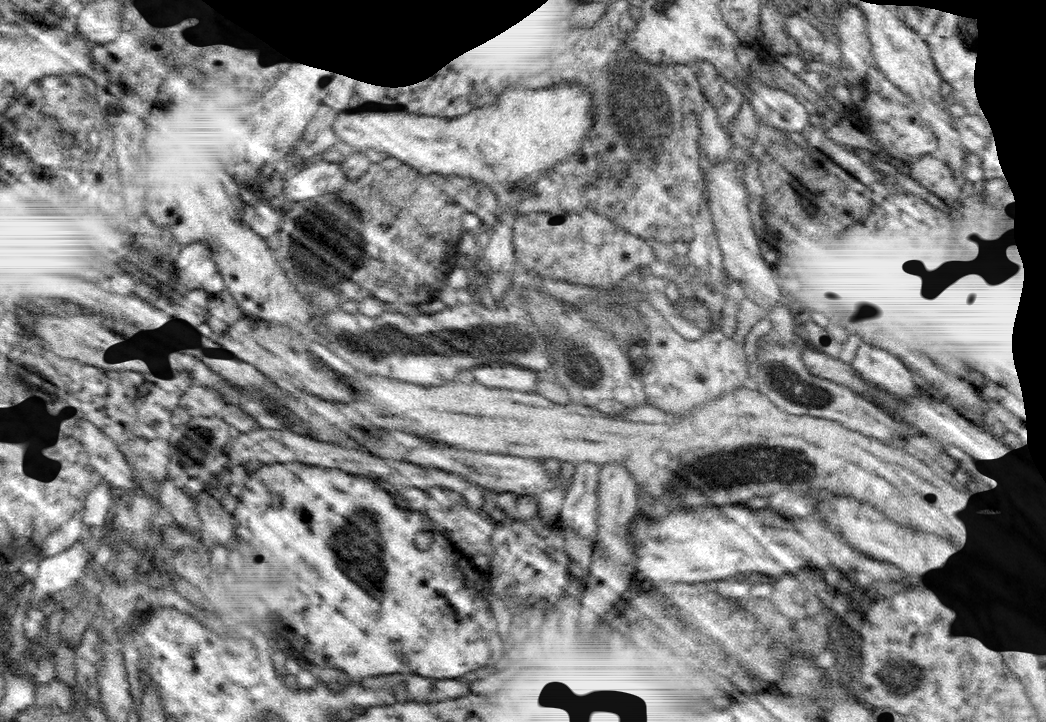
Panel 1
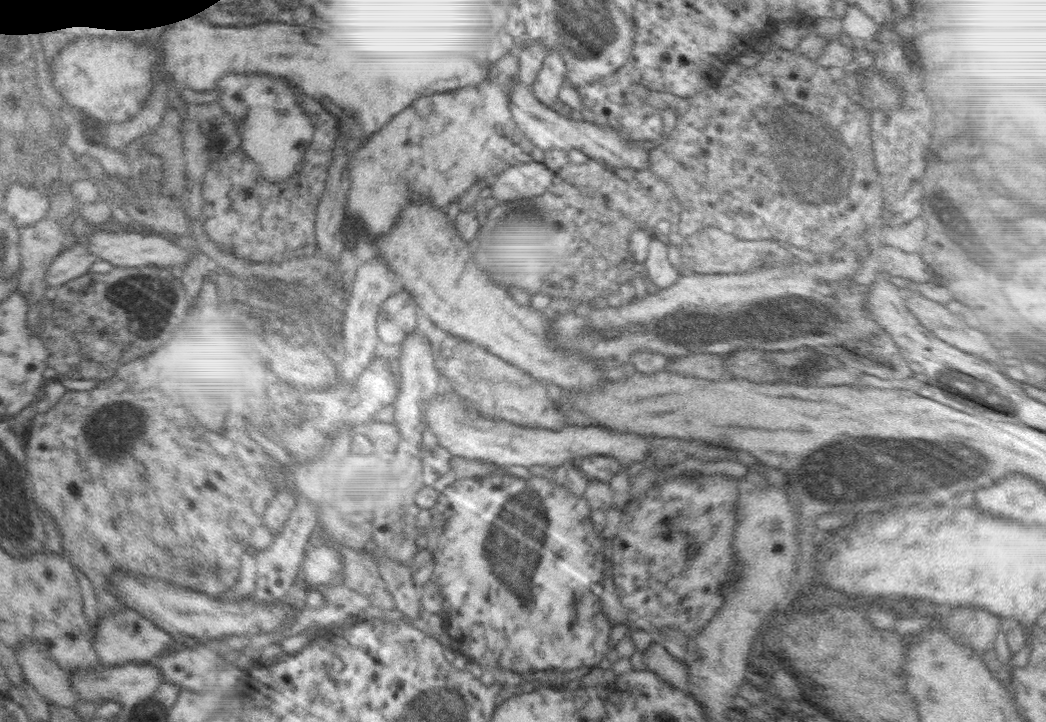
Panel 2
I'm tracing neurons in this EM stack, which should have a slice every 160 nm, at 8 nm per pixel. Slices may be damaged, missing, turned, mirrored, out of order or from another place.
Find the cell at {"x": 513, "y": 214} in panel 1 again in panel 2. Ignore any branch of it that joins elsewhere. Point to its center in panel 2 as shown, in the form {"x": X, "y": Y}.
{"x": 603, "y": 143}

